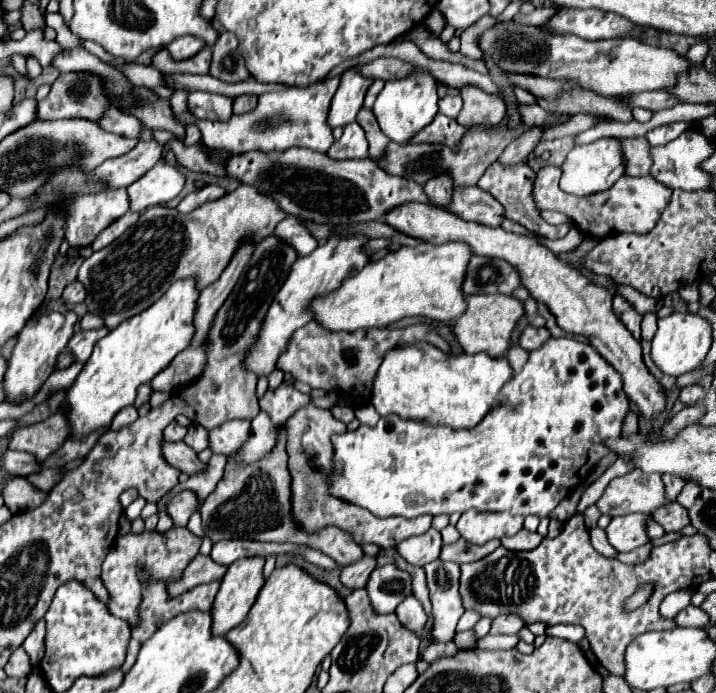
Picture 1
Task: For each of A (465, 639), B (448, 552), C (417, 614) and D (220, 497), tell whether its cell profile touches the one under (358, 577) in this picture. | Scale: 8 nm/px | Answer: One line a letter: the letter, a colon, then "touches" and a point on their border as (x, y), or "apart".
A: apart
B: apart
C: apart
D: touches (353, 562)

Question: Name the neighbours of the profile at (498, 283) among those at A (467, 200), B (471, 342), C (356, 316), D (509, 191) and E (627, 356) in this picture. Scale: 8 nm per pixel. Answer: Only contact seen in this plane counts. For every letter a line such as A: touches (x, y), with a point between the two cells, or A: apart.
A: apart
B: touches (488, 293)
C: touches (464, 276)
D: apart
E: touches (503, 261)

